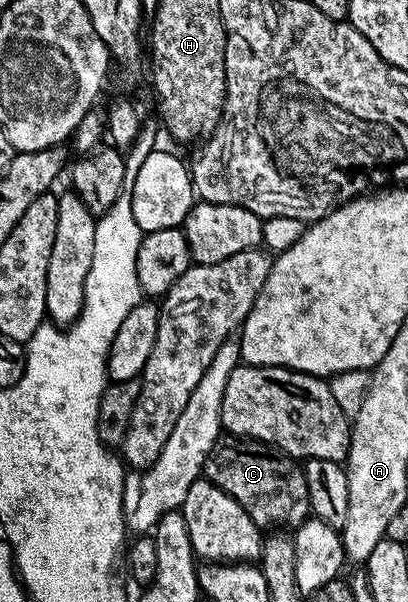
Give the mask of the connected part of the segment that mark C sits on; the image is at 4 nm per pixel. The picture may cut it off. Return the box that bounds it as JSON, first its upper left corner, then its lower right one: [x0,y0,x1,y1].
[204,435,311,531]

